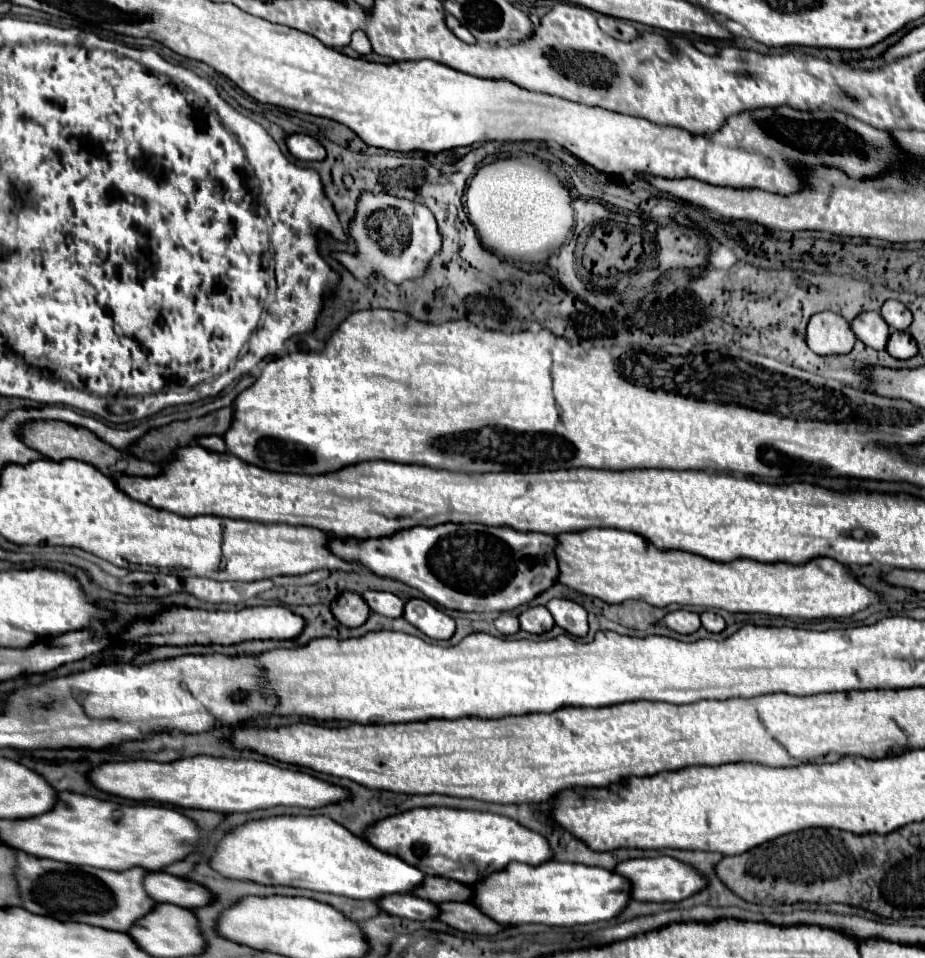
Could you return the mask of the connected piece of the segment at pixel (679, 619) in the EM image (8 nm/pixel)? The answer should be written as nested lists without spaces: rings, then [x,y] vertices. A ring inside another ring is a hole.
[[[676,610],[664,616],[664,622],[670,630],[678,632],[678,634],[692,634],[696,632],[702,624],[700,624],[700,616],[688,610]]]

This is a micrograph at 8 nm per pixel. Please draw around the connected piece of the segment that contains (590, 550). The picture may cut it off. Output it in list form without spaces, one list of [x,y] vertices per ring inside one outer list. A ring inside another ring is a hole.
[[[592,528],[592,530],[558,534],[558,548],[554,550],[554,554],[558,556],[558,570],[560,570],[556,580],[558,584],[564,584],[592,598],[600,598],[606,604],[622,604],[626,600],[642,600],[656,608],[666,608],[670,604],[680,604],[680,606],[710,604],[702,608],[722,608],[728,612],[748,612],[748,614],[760,612],[768,616],[816,620],[816,618],[852,616],[854,612],[864,610],[866,606],[870,606],[874,600],[880,598],[876,592],[856,582],[848,574],[846,566],[830,558],[810,560],[802,566],[758,564],[754,560],[734,560],[730,564],[718,564],[690,552],[658,550],[652,544],[648,544],[642,536],[614,528]]]

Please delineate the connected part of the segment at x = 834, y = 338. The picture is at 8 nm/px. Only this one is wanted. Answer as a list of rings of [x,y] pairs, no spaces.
[[[818,312],[808,322],[806,342],[812,352],[822,356],[848,354],[856,342],[856,336],[840,314]]]

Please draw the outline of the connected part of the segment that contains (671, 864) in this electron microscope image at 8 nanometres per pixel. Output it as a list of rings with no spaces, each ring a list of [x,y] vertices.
[[[658,856],[658,858],[634,858],[624,860],[614,868],[620,876],[626,876],[630,884],[634,884],[634,900],[638,902],[680,902],[694,892],[700,892],[706,886],[706,880],[700,872],[694,868],[688,868],[686,864],[670,858],[670,856]]]

